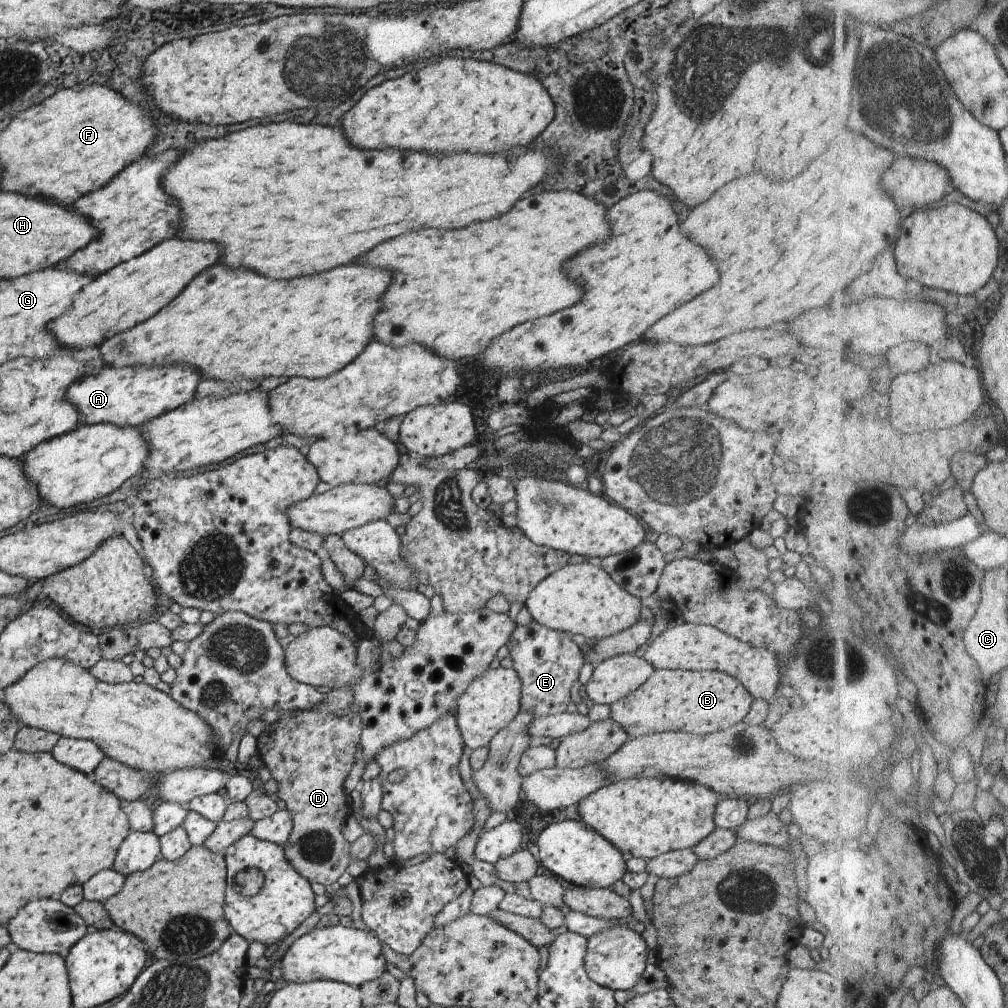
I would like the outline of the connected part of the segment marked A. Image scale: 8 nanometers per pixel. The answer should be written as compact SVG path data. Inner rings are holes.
M163 365L157 367L103 367L97 374L88 374L64 389L64 398L79 411L79 424L96 425L109 423L118 427L139 427L145 421L169 412L193 399L195 387L201 380L198 369L186 365Z

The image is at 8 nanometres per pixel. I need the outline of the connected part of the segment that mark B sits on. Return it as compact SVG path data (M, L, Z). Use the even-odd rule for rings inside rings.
M654 669L639 688L609 705L608 716L623 728L629 739L663 731L706 735L741 723L749 712L751 703L751 695L739 684L739 681L724 672Z

